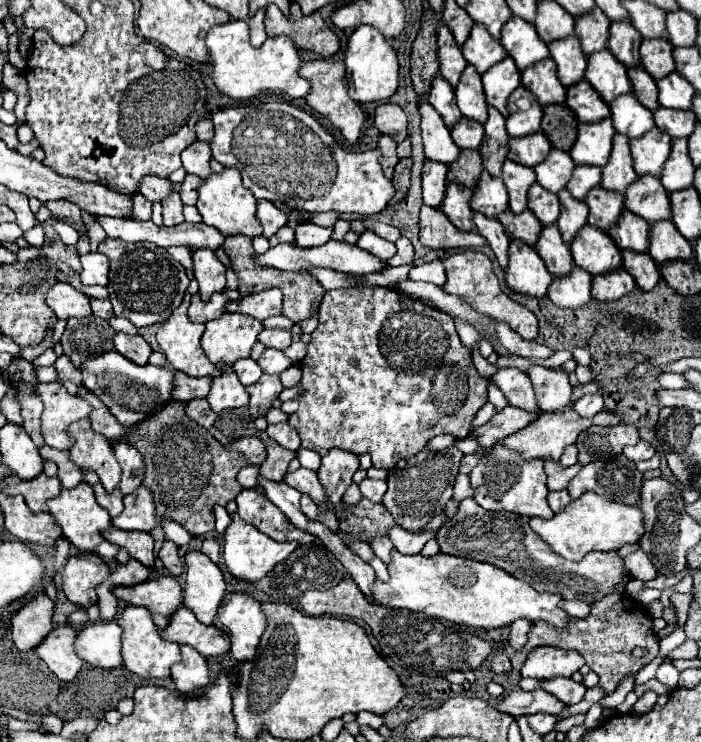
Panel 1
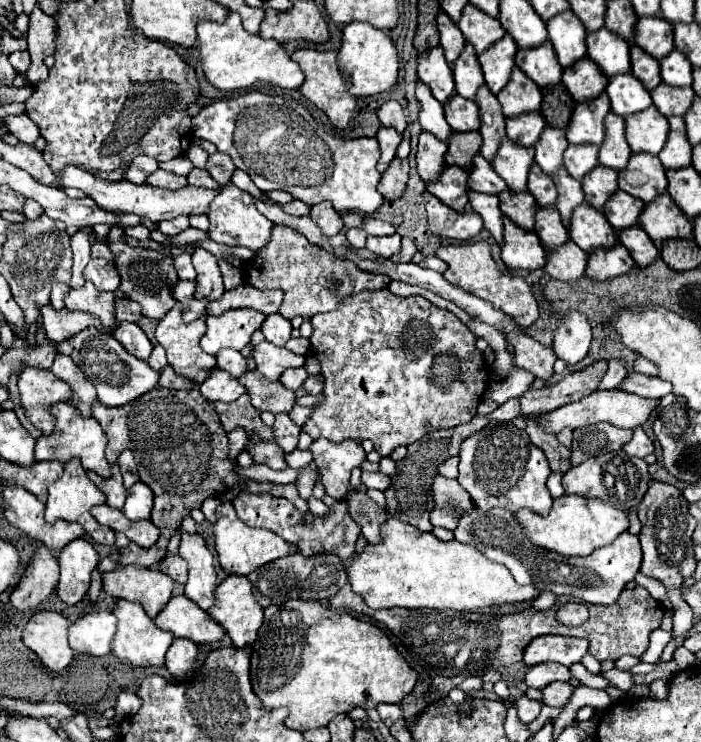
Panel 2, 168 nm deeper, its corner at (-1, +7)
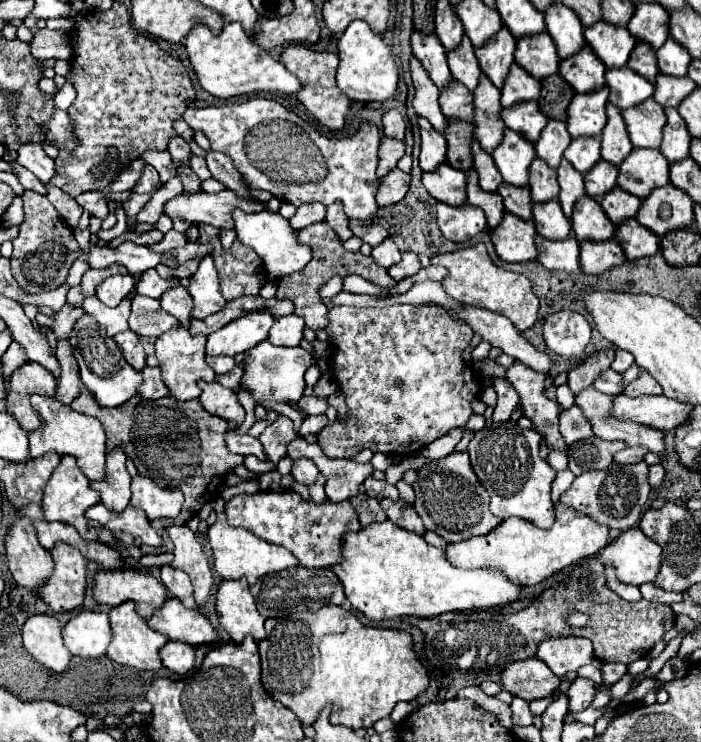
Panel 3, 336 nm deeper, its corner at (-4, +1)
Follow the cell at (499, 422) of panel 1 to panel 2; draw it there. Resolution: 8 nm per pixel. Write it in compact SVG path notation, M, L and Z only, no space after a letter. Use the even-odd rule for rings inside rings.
M597 361L583 371L575 371L565 375L555 385L547 385L543 389L527 389L525 393L519 395L519 415L521 417L535 417L547 411L553 411L561 405L579 401L581 397L593 393L597 389L599 379L607 371L607 361Z

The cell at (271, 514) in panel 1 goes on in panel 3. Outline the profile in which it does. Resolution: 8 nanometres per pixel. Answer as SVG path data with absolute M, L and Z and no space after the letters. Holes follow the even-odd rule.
M260 491L254 495L236 495L226 503L226 517L232 527L244 527L258 535L260 539L280 545L294 553L302 567L330 567L342 561L342 535L348 531L358 531L358 515L348 501L330 503L324 501L316 505L314 501L302 499L302 495L286 491Z

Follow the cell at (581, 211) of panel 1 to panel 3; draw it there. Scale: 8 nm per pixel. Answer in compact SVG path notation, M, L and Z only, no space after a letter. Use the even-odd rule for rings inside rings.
M562 159L560 167L558 167L558 183L560 183L558 201L562 205L564 215L570 219L574 203L586 193L584 191L584 177L582 177L582 173L574 171L574 167L570 167L570 161Z

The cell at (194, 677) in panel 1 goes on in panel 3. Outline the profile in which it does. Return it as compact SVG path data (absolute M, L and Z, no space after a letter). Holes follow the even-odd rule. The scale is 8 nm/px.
M168 641L158 653L164 667L176 675L186 675L194 667L194 647L188 643Z

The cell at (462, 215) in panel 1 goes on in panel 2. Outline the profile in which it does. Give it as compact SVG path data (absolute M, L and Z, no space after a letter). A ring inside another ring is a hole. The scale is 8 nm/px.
M445 167L441 177L435 183L427 185L427 191L431 191L437 199L447 203L457 213L467 209L469 197L467 197L467 173L461 167Z

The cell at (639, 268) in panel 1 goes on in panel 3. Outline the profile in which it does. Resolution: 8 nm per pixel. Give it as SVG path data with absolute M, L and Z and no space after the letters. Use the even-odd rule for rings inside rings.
M636 219L620 223L614 239L620 243L630 261L654 255L658 251L658 237L652 231L646 231L646 227L642 227Z

